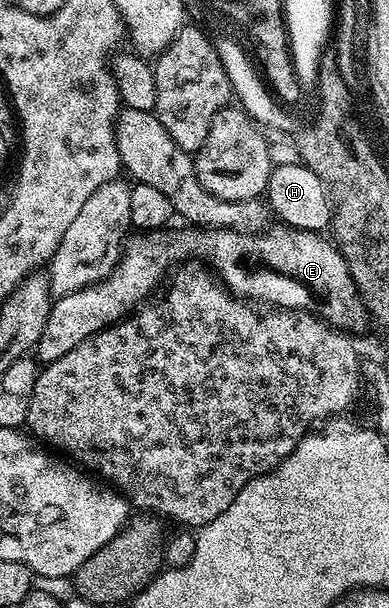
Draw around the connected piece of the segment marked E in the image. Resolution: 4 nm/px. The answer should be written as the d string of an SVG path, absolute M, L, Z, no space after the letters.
M190 225L180 228L180 231L164 229L132 234L109 277L77 293L56 298L51 305L49 321L45 321L45 333L39 338L38 362L46 365L57 361L90 335L127 318L159 282L164 282L172 268L188 261L202 261L232 295L244 301L260 299L267 303L263 305L288 311L314 308L323 322L348 333L361 326L363 319L365 323L363 300L355 289L347 258L326 234L286 225L271 225L256 232L213 231Z

